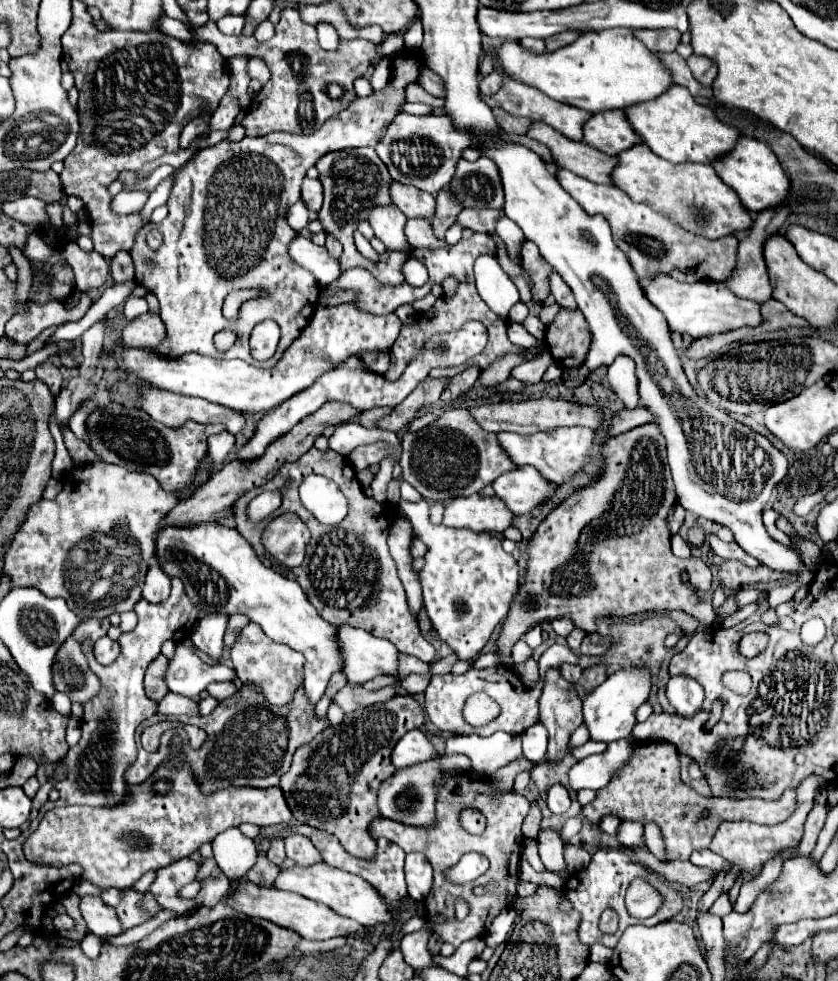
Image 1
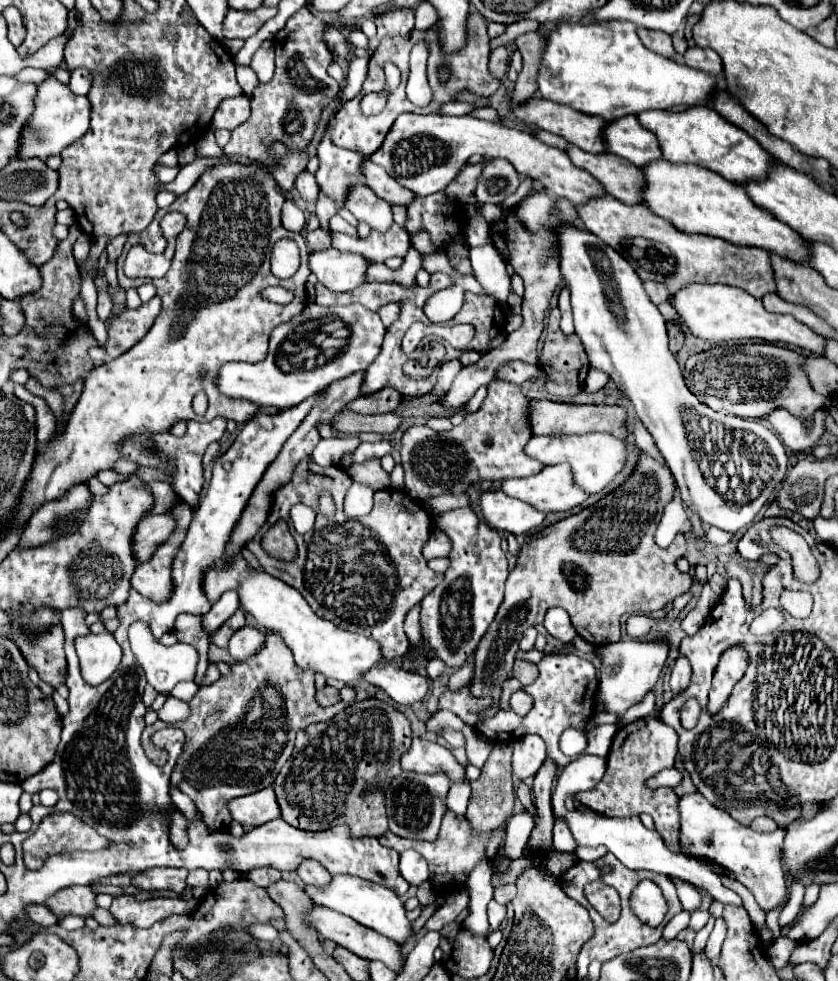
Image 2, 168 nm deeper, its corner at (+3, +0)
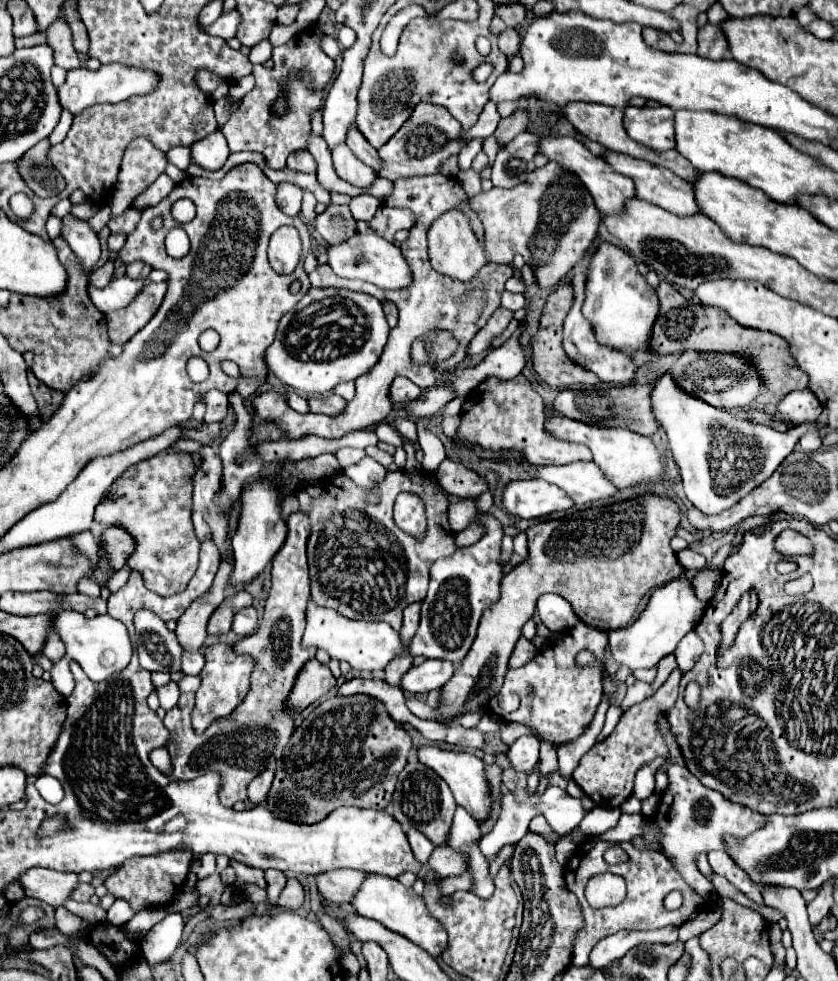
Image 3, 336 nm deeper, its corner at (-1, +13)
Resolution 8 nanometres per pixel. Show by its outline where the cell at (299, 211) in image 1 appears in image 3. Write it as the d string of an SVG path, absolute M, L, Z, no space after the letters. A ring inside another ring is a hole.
M279 183L277 185L277 207L285 213L285 215L299 215L301 211L301 197L303 197L303 191L293 185L293 183Z

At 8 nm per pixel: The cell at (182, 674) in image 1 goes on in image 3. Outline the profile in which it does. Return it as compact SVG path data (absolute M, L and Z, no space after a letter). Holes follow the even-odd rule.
M151 611L135 615L139 661L147 671L173 673L181 667L181 645L173 631Z

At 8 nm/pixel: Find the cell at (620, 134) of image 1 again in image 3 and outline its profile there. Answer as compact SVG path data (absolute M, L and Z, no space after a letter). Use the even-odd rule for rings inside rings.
M627 107L625 129L631 139L655 151L675 149L673 109L669 107Z

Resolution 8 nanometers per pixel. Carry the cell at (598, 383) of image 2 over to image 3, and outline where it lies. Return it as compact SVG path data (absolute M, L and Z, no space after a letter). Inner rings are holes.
M575 271L573 273L571 285L573 285L573 291L575 291L575 301L573 301L573 309L569 311L569 315L565 319L565 325L563 325L563 349L565 349L565 355L573 363L593 371L601 381L631 383L635 379L637 371L639 371L639 363L633 357L629 357L625 351L617 351L617 349L611 349L607 345L597 343L591 321L585 319L583 313L581 313L581 307L583 307L583 301L585 301L585 281L587 281L587 271Z

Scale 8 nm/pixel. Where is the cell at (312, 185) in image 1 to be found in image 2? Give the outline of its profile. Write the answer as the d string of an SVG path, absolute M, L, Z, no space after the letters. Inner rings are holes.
M307 170L301 172L297 178L295 178L295 188L299 192L299 196L305 200L305 202L317 202L319 198L319 186L315 182L315 176L309 174Z

